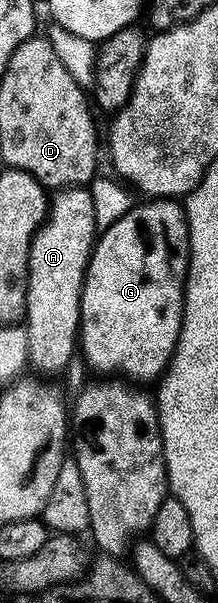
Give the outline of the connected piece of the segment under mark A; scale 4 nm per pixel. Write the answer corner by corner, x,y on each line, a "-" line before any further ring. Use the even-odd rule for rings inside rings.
67,187
50,198
49,214
33,234
29,250
29,276
25,294
23,329
27,333
30,368
53,377
73,359
79,347
81,329
81,290
85,270
93,256
99,228
95,221
95,201
85,187
-
57,195
57,196
56,196
-
42,371
42,372
41,372

